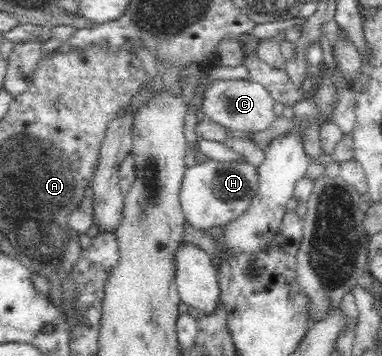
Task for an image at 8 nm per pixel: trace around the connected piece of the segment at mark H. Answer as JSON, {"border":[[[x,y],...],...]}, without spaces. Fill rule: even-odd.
{"border":[[[208,158],[196,162],[184,170],[179,202],[185,216],[185,223],[192,229],[210,231],[214,227],[226,226],[242,216],[248,209],[252,196],[257,192],[258,168],[249,163],[220,162]]]}

